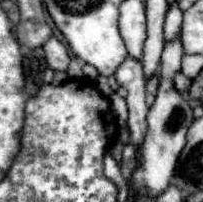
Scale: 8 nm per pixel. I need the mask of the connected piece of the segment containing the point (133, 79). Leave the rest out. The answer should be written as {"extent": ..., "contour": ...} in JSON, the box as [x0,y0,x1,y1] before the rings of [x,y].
{"extent":[114,55,148,147],"contour":[[[128,55],[128,59],[116,69],[114,77],[128,91],[128,97],[126,97],[128,111],[130,111],[128,129],[132,135],[132,143],[138,147],[146,133],[146,113],[148,113],[148,107],[144,103],[146,79],[142,73],[142,61]]]}

